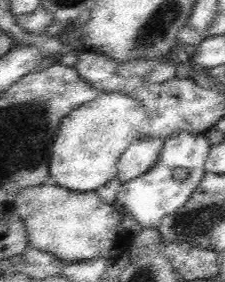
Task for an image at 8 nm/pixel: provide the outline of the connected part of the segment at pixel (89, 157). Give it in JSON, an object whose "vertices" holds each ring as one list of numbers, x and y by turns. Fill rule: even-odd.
{"vertices":[[105,92,93,101,80,105,69,112,62,120,54,135,49,153,50,177,57,185,71,192,96,192,101,185,116,179,117,165,122,154,137,140,142,137,142,128,146,119,143,104,135,98,122,93]]}

